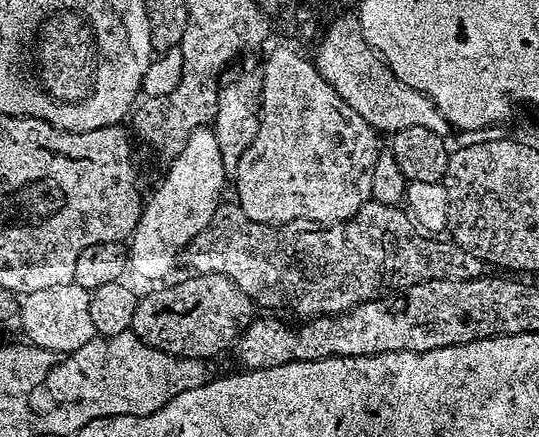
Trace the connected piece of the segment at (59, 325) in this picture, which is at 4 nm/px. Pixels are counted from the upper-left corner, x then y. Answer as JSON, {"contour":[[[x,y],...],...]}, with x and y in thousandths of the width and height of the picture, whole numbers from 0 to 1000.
{"contour":[[[130,645],[100,652],[93,661],[63,661],[63,670],[37,686],[33,741],[52,764],[50,783],[91,808],[124,808],[152,799],[169,776],[180,773],[174,735],[167,735],[167,680],[171,668],[152,652]]]}

